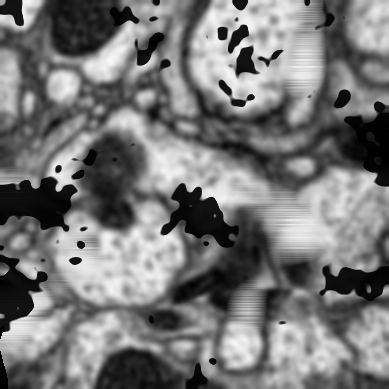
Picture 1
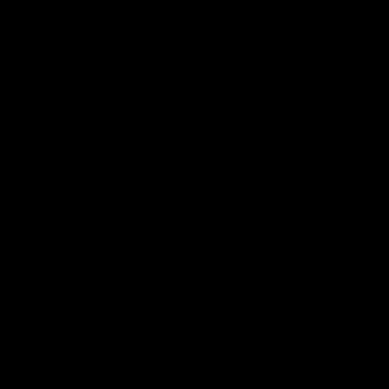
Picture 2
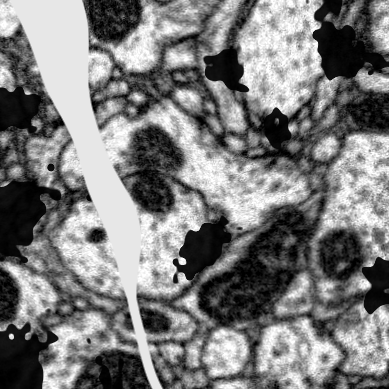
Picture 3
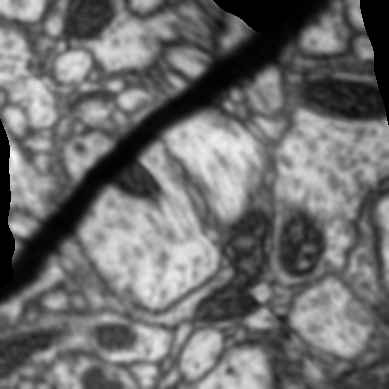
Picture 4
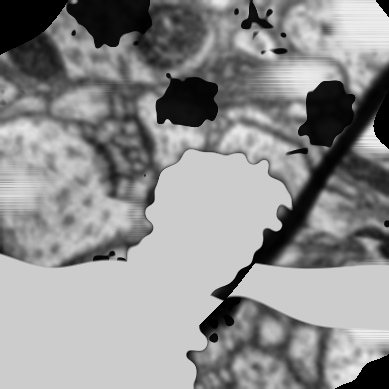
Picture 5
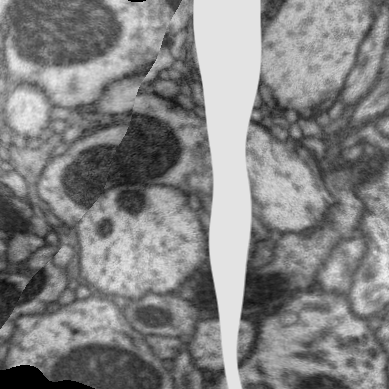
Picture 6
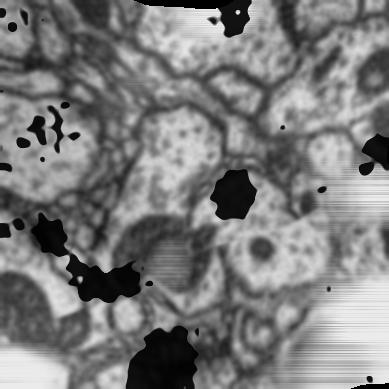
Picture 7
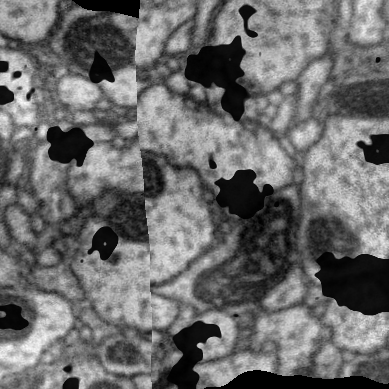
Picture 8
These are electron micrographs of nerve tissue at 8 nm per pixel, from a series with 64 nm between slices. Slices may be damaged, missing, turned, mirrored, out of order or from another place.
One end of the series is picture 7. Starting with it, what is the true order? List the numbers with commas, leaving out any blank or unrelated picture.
7, 6, 1, 3, 8, 4, 5

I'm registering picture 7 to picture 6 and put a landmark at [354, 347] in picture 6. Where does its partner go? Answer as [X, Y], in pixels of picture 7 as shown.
[326, 62]

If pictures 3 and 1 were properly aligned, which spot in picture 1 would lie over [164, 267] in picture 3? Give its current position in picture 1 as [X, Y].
[134, 280]

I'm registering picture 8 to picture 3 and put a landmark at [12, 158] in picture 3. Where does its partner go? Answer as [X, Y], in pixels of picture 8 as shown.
[14, 172]

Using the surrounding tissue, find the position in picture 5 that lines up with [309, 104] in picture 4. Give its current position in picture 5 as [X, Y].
[61, 70]

